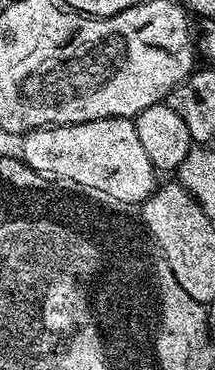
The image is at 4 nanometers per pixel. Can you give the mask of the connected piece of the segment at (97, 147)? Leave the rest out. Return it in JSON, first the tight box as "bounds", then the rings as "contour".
{"bounds":[20,118,160,204],"contour":[[[101,118],[75,126],[44,126],[40,130],[26,131],[21,135],[20,142],[22,161],[37,174],[44,178],[65,180],[87,190],[104,192],[121,204],[145,202],[160,182],[129,118]]]}

